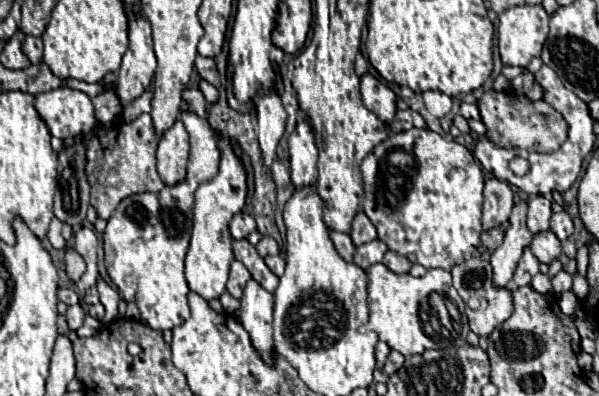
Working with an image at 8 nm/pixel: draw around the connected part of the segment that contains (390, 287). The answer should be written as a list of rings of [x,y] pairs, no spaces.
[[[373,264],[367,270],[367,276],[367,328],[377,332],[379,340],[383,340],[391,350],[397,350],[407,358],[425,350],[465,344],[469,334],[469,322],[465,320],[465,302],[451,284],[451,272],[437,268],[427,270],[427,274],[421,278],[413,278],[411,274],[395,274],[383,264]]]

